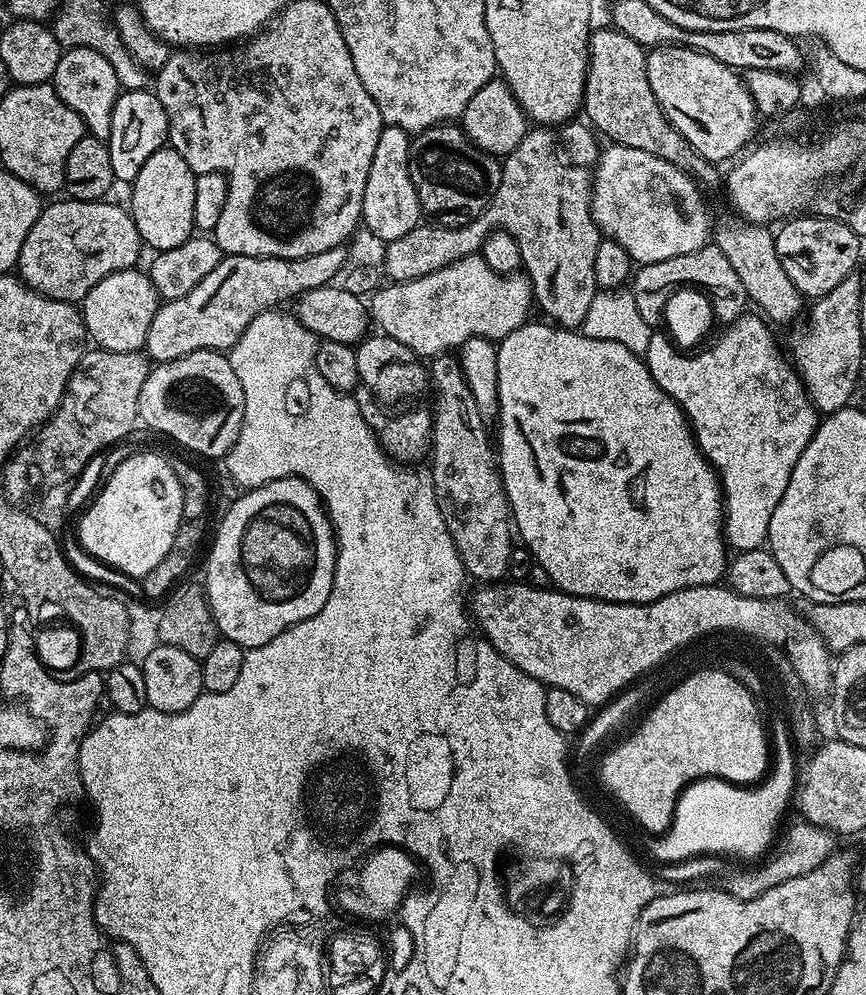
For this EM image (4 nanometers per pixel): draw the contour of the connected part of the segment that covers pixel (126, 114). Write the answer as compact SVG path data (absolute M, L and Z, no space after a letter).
M134 88L121 91L114 102L110 118L110 138L106 141L110 150L110 166L114 166L117 181L131 182L138 178L138 170L159 148L165 147L168 138L168 119L162 102L155 91Z

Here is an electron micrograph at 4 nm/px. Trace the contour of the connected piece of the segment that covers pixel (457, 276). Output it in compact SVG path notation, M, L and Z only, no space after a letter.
M480 255L467 256L456 260L450 266L442 266L442 270L434 270L434 274L426 274L422 278L407 280L401 284L385 283L370 296L370 320L376 324L381 333L394 342L402 342L402 346L410 346L414 354L421 358L435 358L459 349L471 336L484 336L487 340L497 342L506 338L506 334L514 334L523 324L529 323L528 311L534 308L532 283L527 275L513 274L503 276L490 266Z

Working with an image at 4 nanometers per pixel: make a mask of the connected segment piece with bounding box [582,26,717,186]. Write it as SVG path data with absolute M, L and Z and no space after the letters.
M598 28L588 37L588 73L582 105L583 115L588 115L587 123L603 139L605 136L605 141L646 150L646 154L654 154L654 158L678 166L678 170L688 173L701 186L714 183L717 165L702 158L702 154L698 154L698 150L694 150L694 146L690 146L668 121L662 106L658 106L658 98L654 98L654 90L650 90L646 78L646 49L616 28Z

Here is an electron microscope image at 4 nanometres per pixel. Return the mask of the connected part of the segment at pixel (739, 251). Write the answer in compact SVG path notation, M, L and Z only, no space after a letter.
M729 214L721 224L719 221L715 225L714 247L722 250L722 254L726 254L730 266L734 266L734 271L738 273L742 286L746 286L749 301L753 305L756 303L761 308L759 311L773 325L788 324L800 311L805 311L806 297L798 290L798 286L794 286L794 282L790 282L790 274L782 270L782 262L776 249L776 238L771 227L750 224L735 214Z

